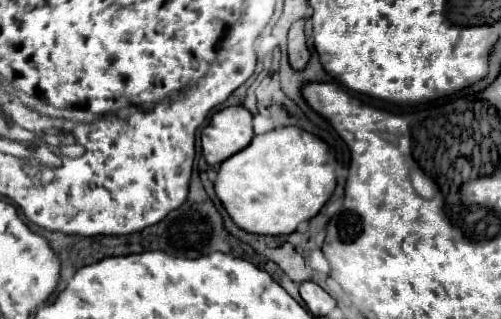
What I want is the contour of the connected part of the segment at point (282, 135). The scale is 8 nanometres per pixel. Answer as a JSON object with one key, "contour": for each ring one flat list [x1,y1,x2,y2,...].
{"contour":[[285,126,259,134,253,142,225,160,215,180,215,192,233,222,255,234,291,234,301,222,319,214,337,184,337,154,319,136]]}

